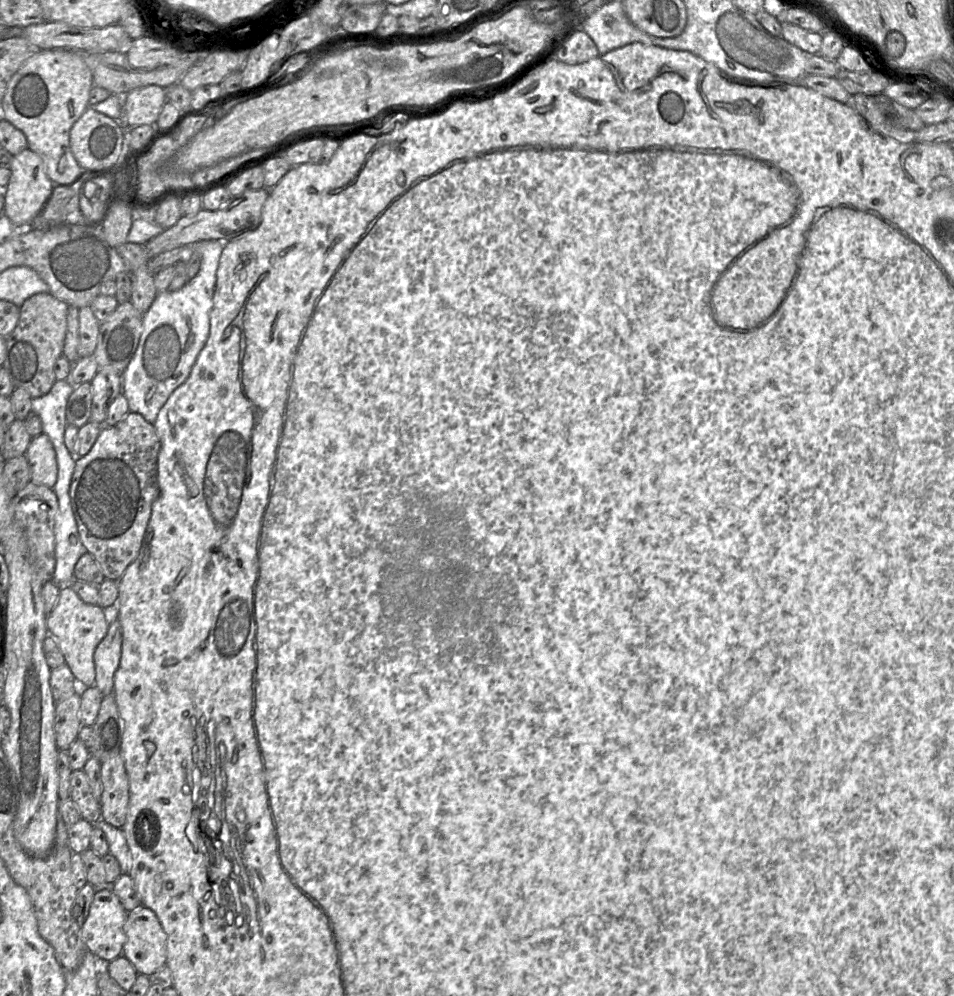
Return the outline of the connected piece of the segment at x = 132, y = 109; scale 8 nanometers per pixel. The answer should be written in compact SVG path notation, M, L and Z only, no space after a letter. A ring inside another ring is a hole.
M157 85L136 88L123 96L123 125L125 129L140 125L154 125L163 105L166 91Z

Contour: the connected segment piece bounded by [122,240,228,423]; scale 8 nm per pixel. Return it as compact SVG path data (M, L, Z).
M204 240L193 243L193 251L201 255L200 270L177 291L159 292L143 317L143 330L137 349L128 366L122 372L122 393L126 397L129 412L143 416L154 423L160 409L166 403L171 393L188 378L199 352L204 347L210 330L210 311L213 307L213 295L216 286L216 272L225 240Z

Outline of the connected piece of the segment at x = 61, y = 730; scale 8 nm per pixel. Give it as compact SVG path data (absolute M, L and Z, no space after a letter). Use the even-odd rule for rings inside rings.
M75 693L56 704L54 732L59 750L67 751L69 749L72 743L78 739L81 726L80 696Z

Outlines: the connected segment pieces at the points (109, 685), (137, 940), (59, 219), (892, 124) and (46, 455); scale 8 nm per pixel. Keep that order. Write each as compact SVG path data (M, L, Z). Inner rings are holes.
M110 615L105 637L94 652L95 686L105 695L113 694L114 677L122 655L122 629L119 620Z
M141 905L127 913L125 956L138 974L150 976L166 965L167 935L156 914Z
M81 179L69 185L55 185L52 194L41 213L32 221L35 229L48 229L54 226L87 224L80 210Z
M883 93L850 95L845 104L854 109L872 130L901 143L916 141L917 132L925 126L915 109L906 108Z
M42 433L33 437L25 456L31 469L31 481L53 488L58 476L56 453L49 437Z

